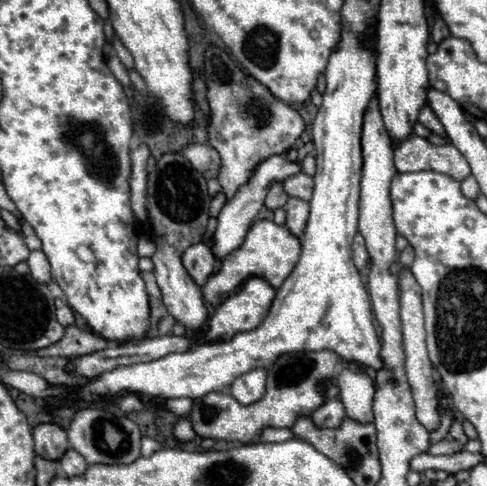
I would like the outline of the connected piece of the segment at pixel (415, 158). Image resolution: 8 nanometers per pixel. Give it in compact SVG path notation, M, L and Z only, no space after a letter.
M410 134L402 142L394 144L394 164L398 172L434 170L448 174L458 182L470 176L466 158L450 142L444 146L434 146L426 138L420 138L416 134Z

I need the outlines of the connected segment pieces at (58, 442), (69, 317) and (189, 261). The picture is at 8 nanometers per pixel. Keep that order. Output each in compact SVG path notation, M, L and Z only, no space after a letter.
M40 424L34 428L36 456L46 460L60 460L68 450L68 438L56 424Z
M58 300L56 316L58 316L58 322L60 322L62 326L68 326L68 324L72 324L72 322L74 322L74 314L72 314L70 306L68 306L66 302L62 302L62 300Z
M198 242L198 244L192 244L190 248L184 250L182 254L182 264L186 268L186 272L190 274L190 278L202 288L208 280L208 276L212 274L212 268L214 268L214 254L210 252L210 248L204 244L204 242Z

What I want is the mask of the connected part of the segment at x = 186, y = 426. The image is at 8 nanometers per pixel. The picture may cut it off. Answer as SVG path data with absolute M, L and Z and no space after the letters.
M180 418L180 420L176 422L172 434L174 434L174 438L176 438L178 442L192 442L192 440L196 438L196 434L194 434L192 424L188 422L188 418Z

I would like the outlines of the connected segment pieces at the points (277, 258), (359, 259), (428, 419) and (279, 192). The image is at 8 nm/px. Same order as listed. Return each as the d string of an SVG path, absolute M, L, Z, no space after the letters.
M258 220L248 230L244 244L238 250L234 250L230 256L224 258L220 272L210 276L208 284L202 288L204 300L212 306L218 306L252 276L260 276L260 278L268 280L274 288L280 288L282 282L292 272L292 268L296 266L298 258L300 258L298 236L294 236L286 226L278 226L274 220Z
M356 234L354 236L354 264L358 270L362 270L366 264L368 264L368 250L366 250L366 244L364 244L364 238L362 234Z
M402 268L398 276L398 298L400 298L400 322L402 322L402 340L404 340L404 354L406 354L406 378L412 390L412 398L416 404L416 418L426 430L434 430L440 424L438 414L438 398L436 398L436 372L432 362L428 360L426 352L426 332L424 332L424 314L422 314L422 294L420 284L412 276L410 268Z
M276 182L276 184L270 188L270 192L268 192L266 206L272 208L272 210L276 210L276 208L282 208L282 206L286 204L286 200L288 200L288 194L284 192L282 182Z

